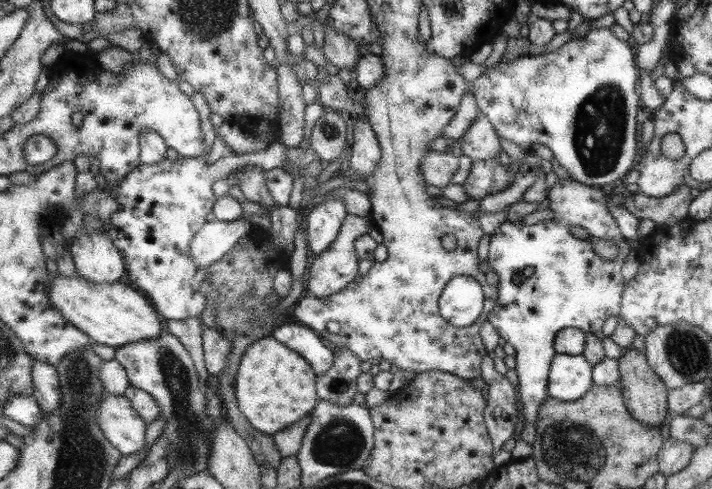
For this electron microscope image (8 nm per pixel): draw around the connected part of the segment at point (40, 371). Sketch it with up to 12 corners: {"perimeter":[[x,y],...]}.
{"perimeter":[[33,361],[34,393],[42,414],[62,402],[58,372]]}

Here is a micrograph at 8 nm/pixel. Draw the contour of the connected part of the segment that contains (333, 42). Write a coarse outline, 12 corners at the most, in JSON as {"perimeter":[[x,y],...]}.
{"perimeter":[[327,29],[321,51],[337,69],[354,68],[357,42]]}

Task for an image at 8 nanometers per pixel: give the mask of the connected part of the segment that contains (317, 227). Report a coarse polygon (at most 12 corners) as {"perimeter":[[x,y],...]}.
{"perimeter":[[327,199],[305,214],[310,256],[330,248],[348,214]]}

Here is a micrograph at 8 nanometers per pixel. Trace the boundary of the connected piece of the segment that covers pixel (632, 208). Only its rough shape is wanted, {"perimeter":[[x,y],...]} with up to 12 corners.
{"perimeter":[[691,189],[657,198],[627,193],[622,206],[639,220],[673,226],[687,217]]}

